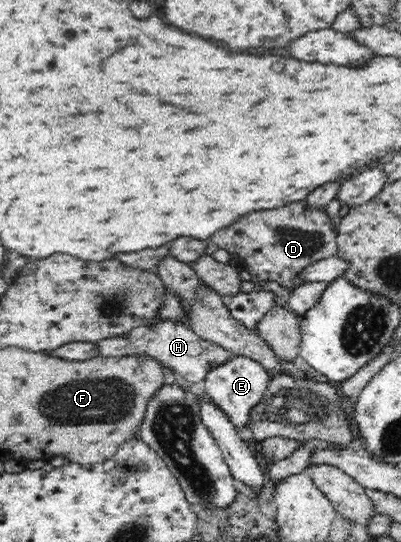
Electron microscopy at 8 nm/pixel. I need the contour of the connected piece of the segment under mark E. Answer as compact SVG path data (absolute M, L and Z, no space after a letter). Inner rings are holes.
M234 356L231 360L209 370L205 376L205 395L210 398L213 405L217 406L229 418L237 430L249 426L251 411L263 399L268 383L272 377L267 374L260 363L245 356Z

